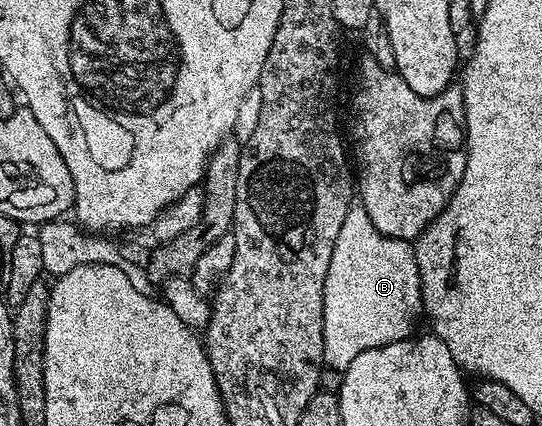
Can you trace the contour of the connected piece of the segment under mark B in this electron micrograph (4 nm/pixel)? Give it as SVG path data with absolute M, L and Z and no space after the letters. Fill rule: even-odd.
M355 201L352 202L349 213L345 213L345 221L341 224L341 233L337 233L337 241L333 245L333 258L329 261L329 273L325 273L325 285L323 286L323 362L326 366L333 369L346 371L349 365L353 365L353 357L357 357L357 353L365 353L365 349L373 349L374 347L383 347L386 343L393 341L401 341L402 339L412 338L413 332L416 330L415 322L421 319L423 315L423 286L421 285L421 277L417 269L417 257L415 256L414 246L408 240L394 239L393 237L385 237L377 229L377 225L373 225L372 218L363 208L363 204Z

